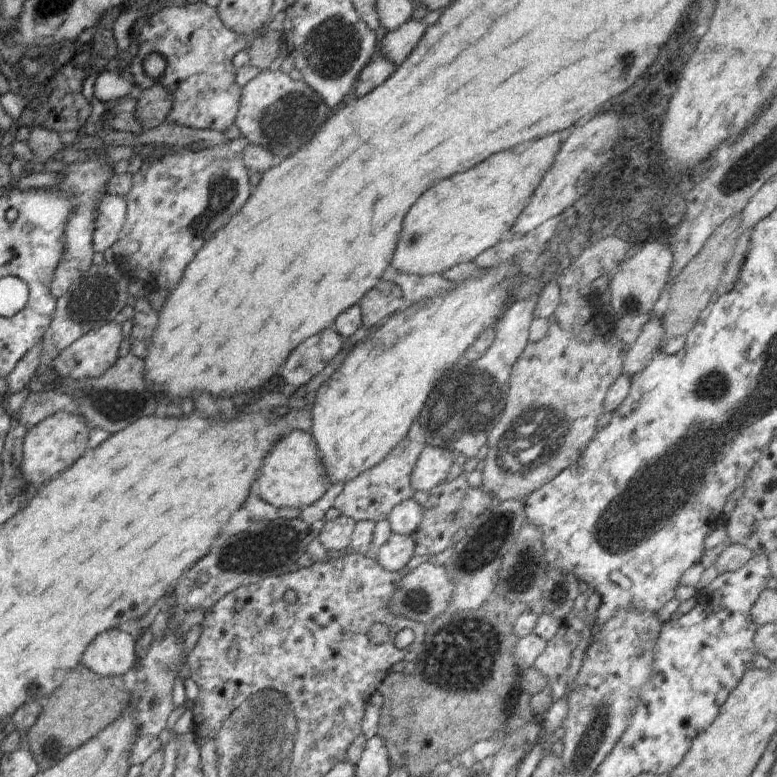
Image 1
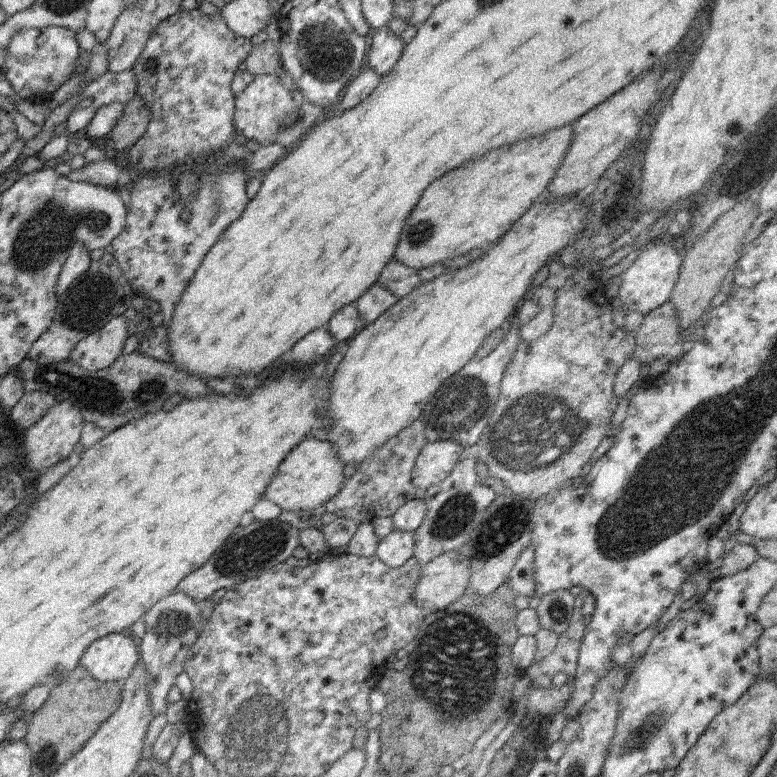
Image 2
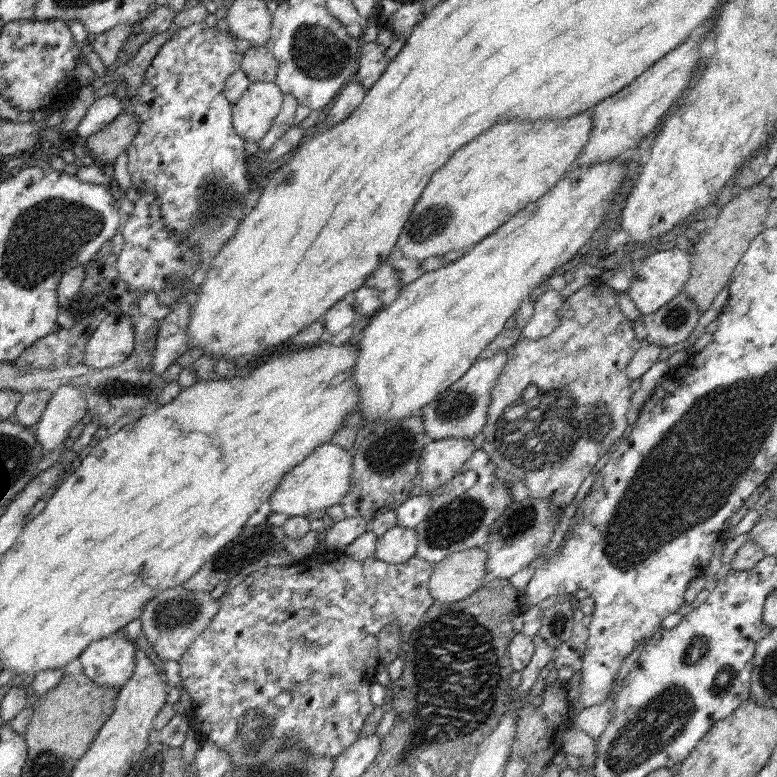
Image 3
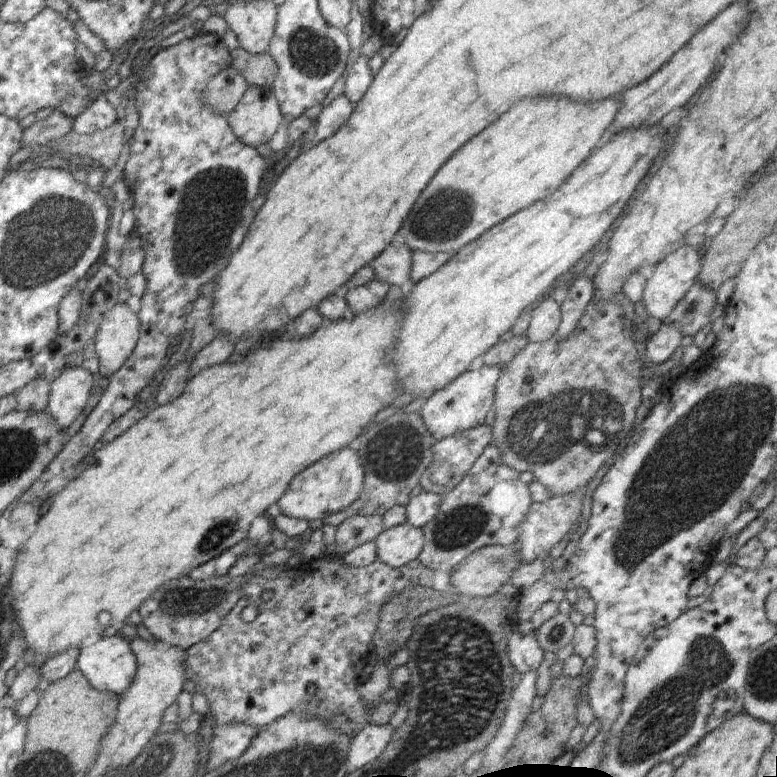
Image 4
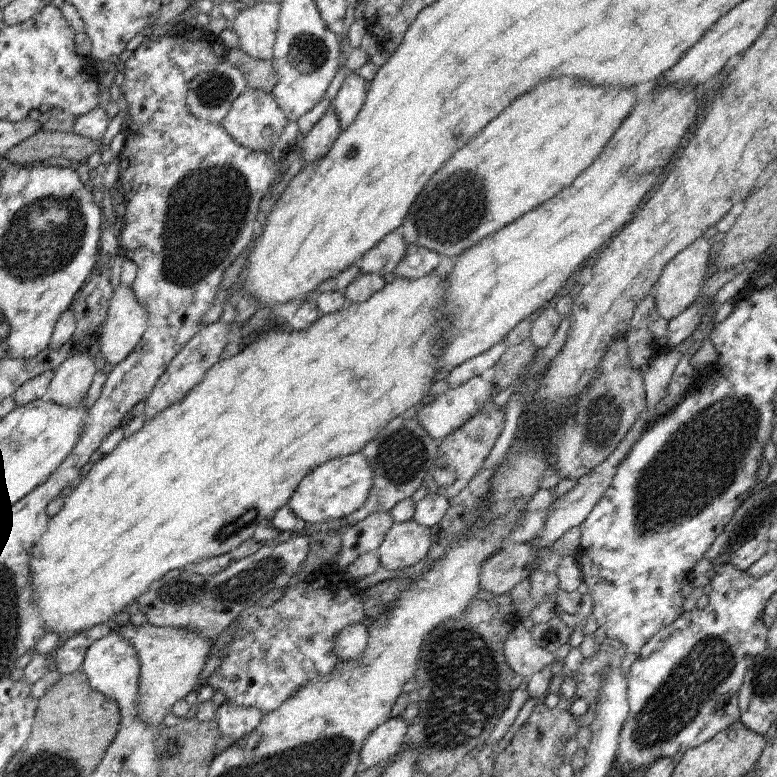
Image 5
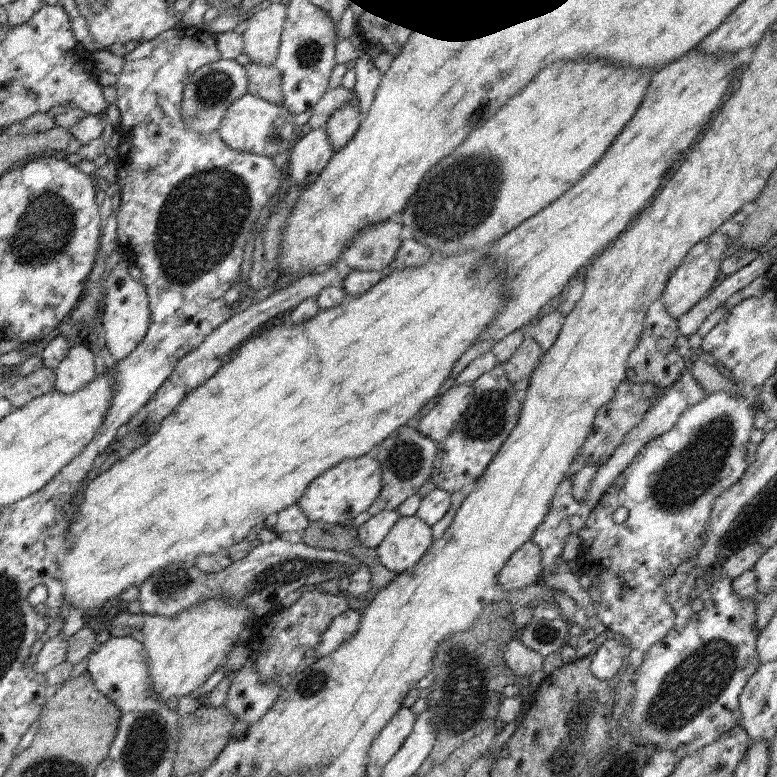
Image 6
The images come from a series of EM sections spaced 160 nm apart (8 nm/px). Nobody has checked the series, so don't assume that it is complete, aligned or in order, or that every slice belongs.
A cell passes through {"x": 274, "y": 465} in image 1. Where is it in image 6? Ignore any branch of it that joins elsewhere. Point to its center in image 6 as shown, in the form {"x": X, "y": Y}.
{"x": 337, "y": 497}

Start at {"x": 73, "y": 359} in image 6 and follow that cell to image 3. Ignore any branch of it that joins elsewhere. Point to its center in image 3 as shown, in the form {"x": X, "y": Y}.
{"x": 67, "y": 407}

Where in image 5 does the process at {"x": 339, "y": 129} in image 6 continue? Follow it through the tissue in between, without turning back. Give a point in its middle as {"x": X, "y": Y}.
{"x": 351, "y": 97}

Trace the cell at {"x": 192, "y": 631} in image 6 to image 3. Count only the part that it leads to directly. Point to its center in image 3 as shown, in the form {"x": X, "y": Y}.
{"x": 122, "y": 742}

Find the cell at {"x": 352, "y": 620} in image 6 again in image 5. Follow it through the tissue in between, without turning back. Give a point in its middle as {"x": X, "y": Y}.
{"x": 350, "y": 644}

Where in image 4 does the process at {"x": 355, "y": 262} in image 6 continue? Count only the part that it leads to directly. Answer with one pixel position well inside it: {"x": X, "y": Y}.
{"x": 393, "y": 267}

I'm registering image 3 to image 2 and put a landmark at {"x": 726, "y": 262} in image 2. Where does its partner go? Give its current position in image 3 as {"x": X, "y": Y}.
{"x": 726, "y": 262}

